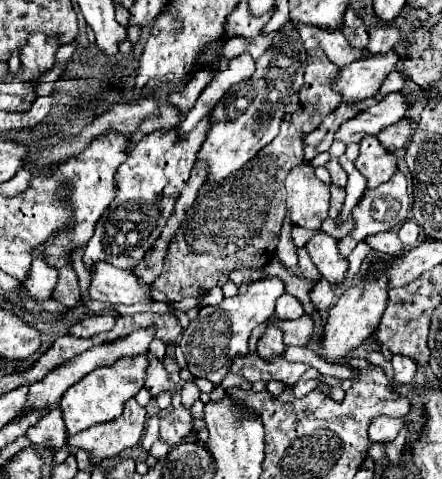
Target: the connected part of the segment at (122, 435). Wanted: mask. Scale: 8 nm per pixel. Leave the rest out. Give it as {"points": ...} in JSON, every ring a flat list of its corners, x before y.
{"points":[[130,399,124,405,124,413,116,421,100,423,92,429,86,429,84,433,78,433,76,437,68,437,70,455,76,455,80,449,96,461,102,461,108,455,118,455,140,441,144,425,146,409]]}

